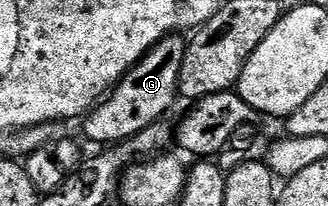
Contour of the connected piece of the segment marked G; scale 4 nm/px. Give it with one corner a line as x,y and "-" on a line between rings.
168,34
150,48
112,87
110,93
83,119
84,134
100,144
124,144
142,128
161,121
164,114
178,102
180,73
186,42
180,34

